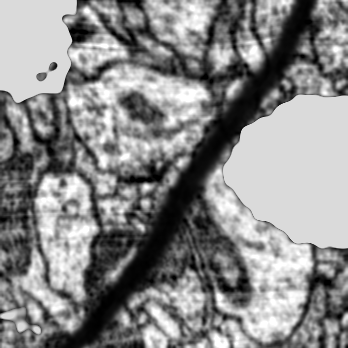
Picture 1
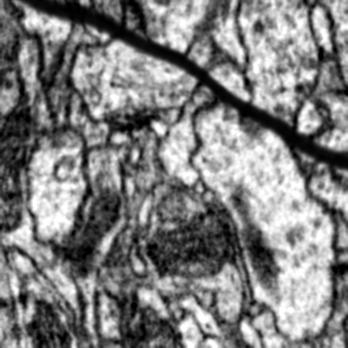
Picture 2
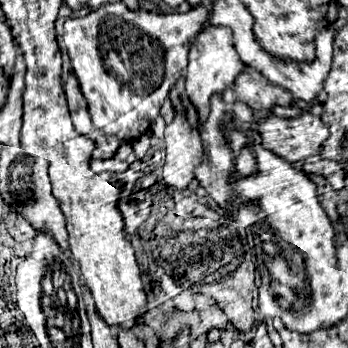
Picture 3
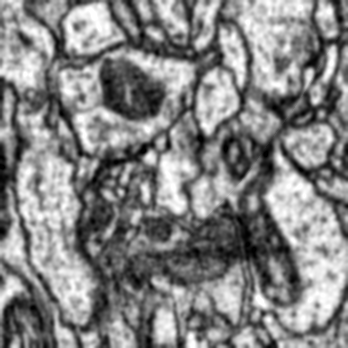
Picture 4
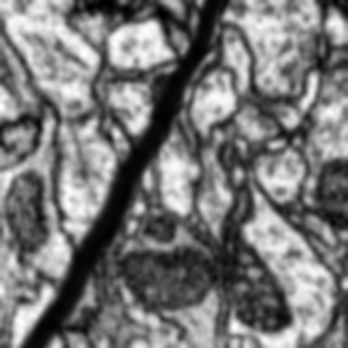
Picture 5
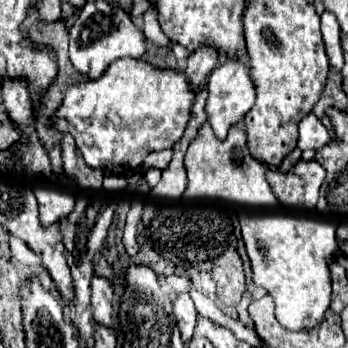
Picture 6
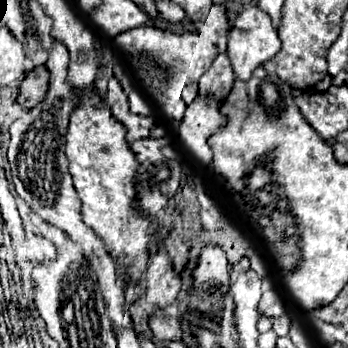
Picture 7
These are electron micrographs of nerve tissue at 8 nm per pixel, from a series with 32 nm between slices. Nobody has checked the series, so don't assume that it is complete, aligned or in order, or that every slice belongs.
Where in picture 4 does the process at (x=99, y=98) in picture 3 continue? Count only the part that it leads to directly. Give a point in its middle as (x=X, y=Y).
(x=154, y=89)

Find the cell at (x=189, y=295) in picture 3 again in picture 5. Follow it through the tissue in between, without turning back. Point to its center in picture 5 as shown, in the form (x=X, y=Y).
(x=139, y=314)

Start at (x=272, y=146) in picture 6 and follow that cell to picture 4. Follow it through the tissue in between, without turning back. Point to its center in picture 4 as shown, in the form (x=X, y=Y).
(x=275, y=13)

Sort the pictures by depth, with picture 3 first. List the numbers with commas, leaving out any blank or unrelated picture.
3, 5, 4, 7, 1, 2, 6

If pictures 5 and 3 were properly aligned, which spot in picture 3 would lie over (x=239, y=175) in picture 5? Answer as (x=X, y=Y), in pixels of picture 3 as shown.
(x=239, y=139)

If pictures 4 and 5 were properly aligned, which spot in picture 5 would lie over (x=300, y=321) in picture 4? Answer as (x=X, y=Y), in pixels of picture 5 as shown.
(x=285, y=342)

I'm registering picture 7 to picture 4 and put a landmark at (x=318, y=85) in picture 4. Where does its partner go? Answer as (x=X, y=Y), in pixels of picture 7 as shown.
(x=335, y=49)

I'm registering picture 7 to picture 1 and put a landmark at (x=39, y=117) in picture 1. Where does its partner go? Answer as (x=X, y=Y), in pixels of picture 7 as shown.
(x=79, y=57)

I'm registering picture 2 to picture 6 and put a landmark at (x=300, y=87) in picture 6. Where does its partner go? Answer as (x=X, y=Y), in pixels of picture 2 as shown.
(x=294, y=78)

